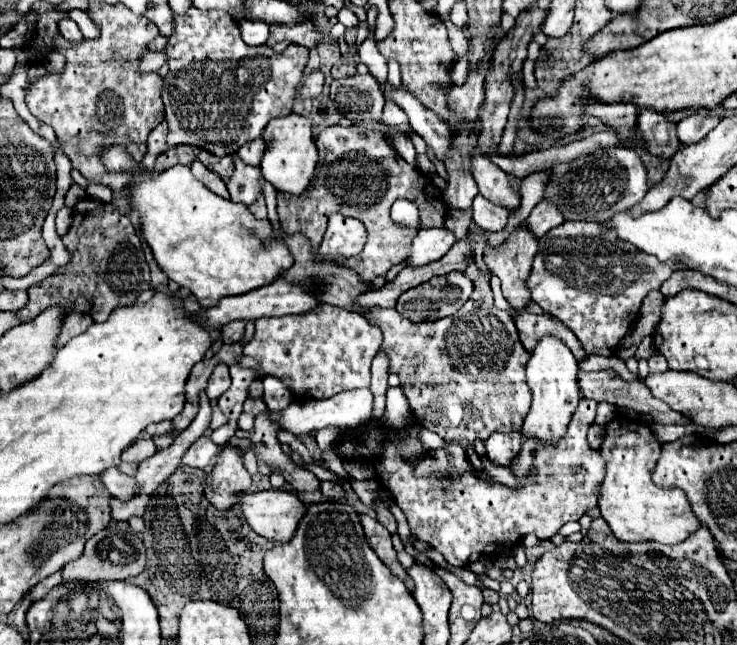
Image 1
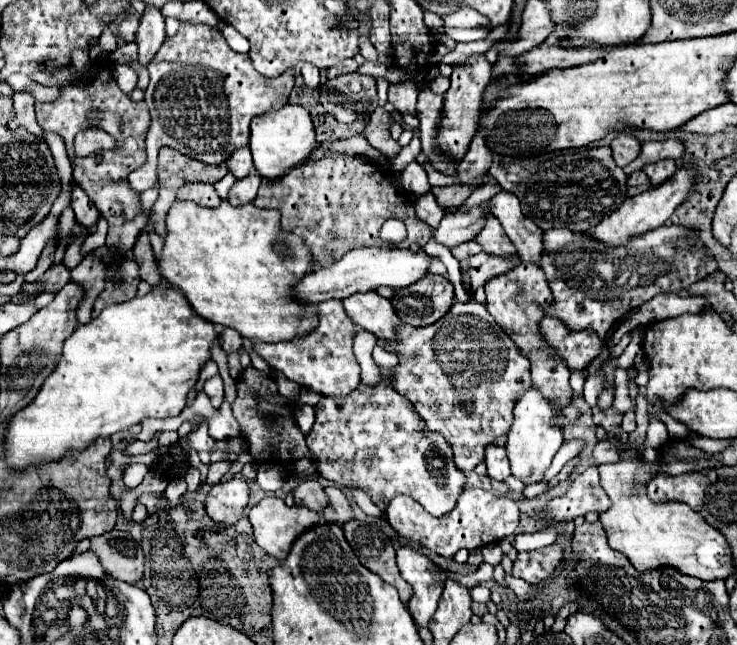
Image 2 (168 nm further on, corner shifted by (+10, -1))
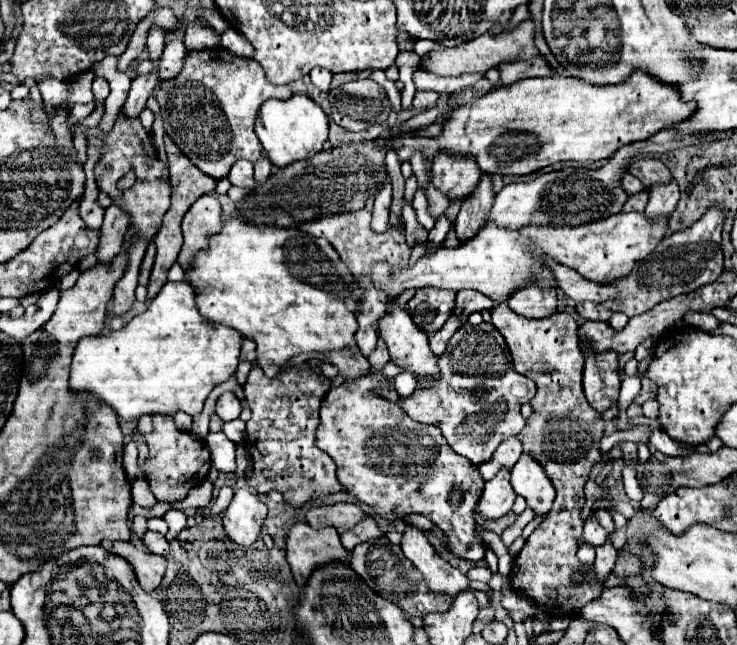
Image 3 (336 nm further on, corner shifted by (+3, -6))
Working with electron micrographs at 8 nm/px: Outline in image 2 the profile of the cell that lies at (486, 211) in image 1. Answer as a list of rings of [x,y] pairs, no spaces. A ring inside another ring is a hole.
[[[487,215],[483,231],[475,239],[485,253],[493,253],[495,257],[513,257],[515,255],[515,245],[509,241],[505,229],[501,229],[501,223]]]

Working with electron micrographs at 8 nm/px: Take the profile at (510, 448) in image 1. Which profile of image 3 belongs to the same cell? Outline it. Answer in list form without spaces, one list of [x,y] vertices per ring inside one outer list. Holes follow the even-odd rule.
[[[502,468],[492,480],[486,482],[478,510],[486,520],[496,520],[512,508],[514,500],[516,500],[516,492],[512,490],[508,470]]]

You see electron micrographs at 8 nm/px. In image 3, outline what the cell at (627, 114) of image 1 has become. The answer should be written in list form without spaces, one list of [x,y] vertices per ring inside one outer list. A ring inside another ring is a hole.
[[[638,158],[628,166],[628,172],[640,178],[644,188],[654,186],[656,182],[668,182],[672,176],[670,170],[656,158]]]

